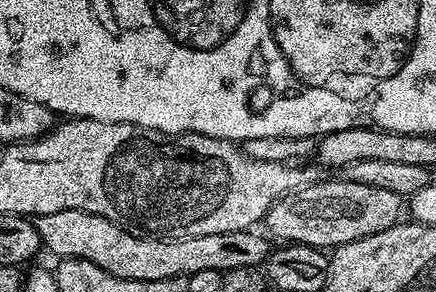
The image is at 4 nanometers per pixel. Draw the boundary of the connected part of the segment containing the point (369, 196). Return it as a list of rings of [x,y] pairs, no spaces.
[[[322,180],[274,202],[272,208],[265,213],[263,222],[269,225],[268,233],[274,239],[281,238],[277,240],[282,243],[336,248],[351,240],[366,238],[396,226],[402,217],[401,210],[403,214],[403,200],[395,192],[371,188],[371,184]]]

